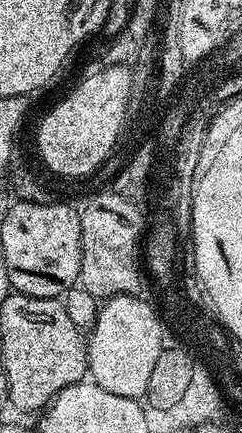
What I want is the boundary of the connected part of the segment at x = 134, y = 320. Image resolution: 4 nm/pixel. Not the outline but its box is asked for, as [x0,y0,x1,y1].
[86,294,165,400]

